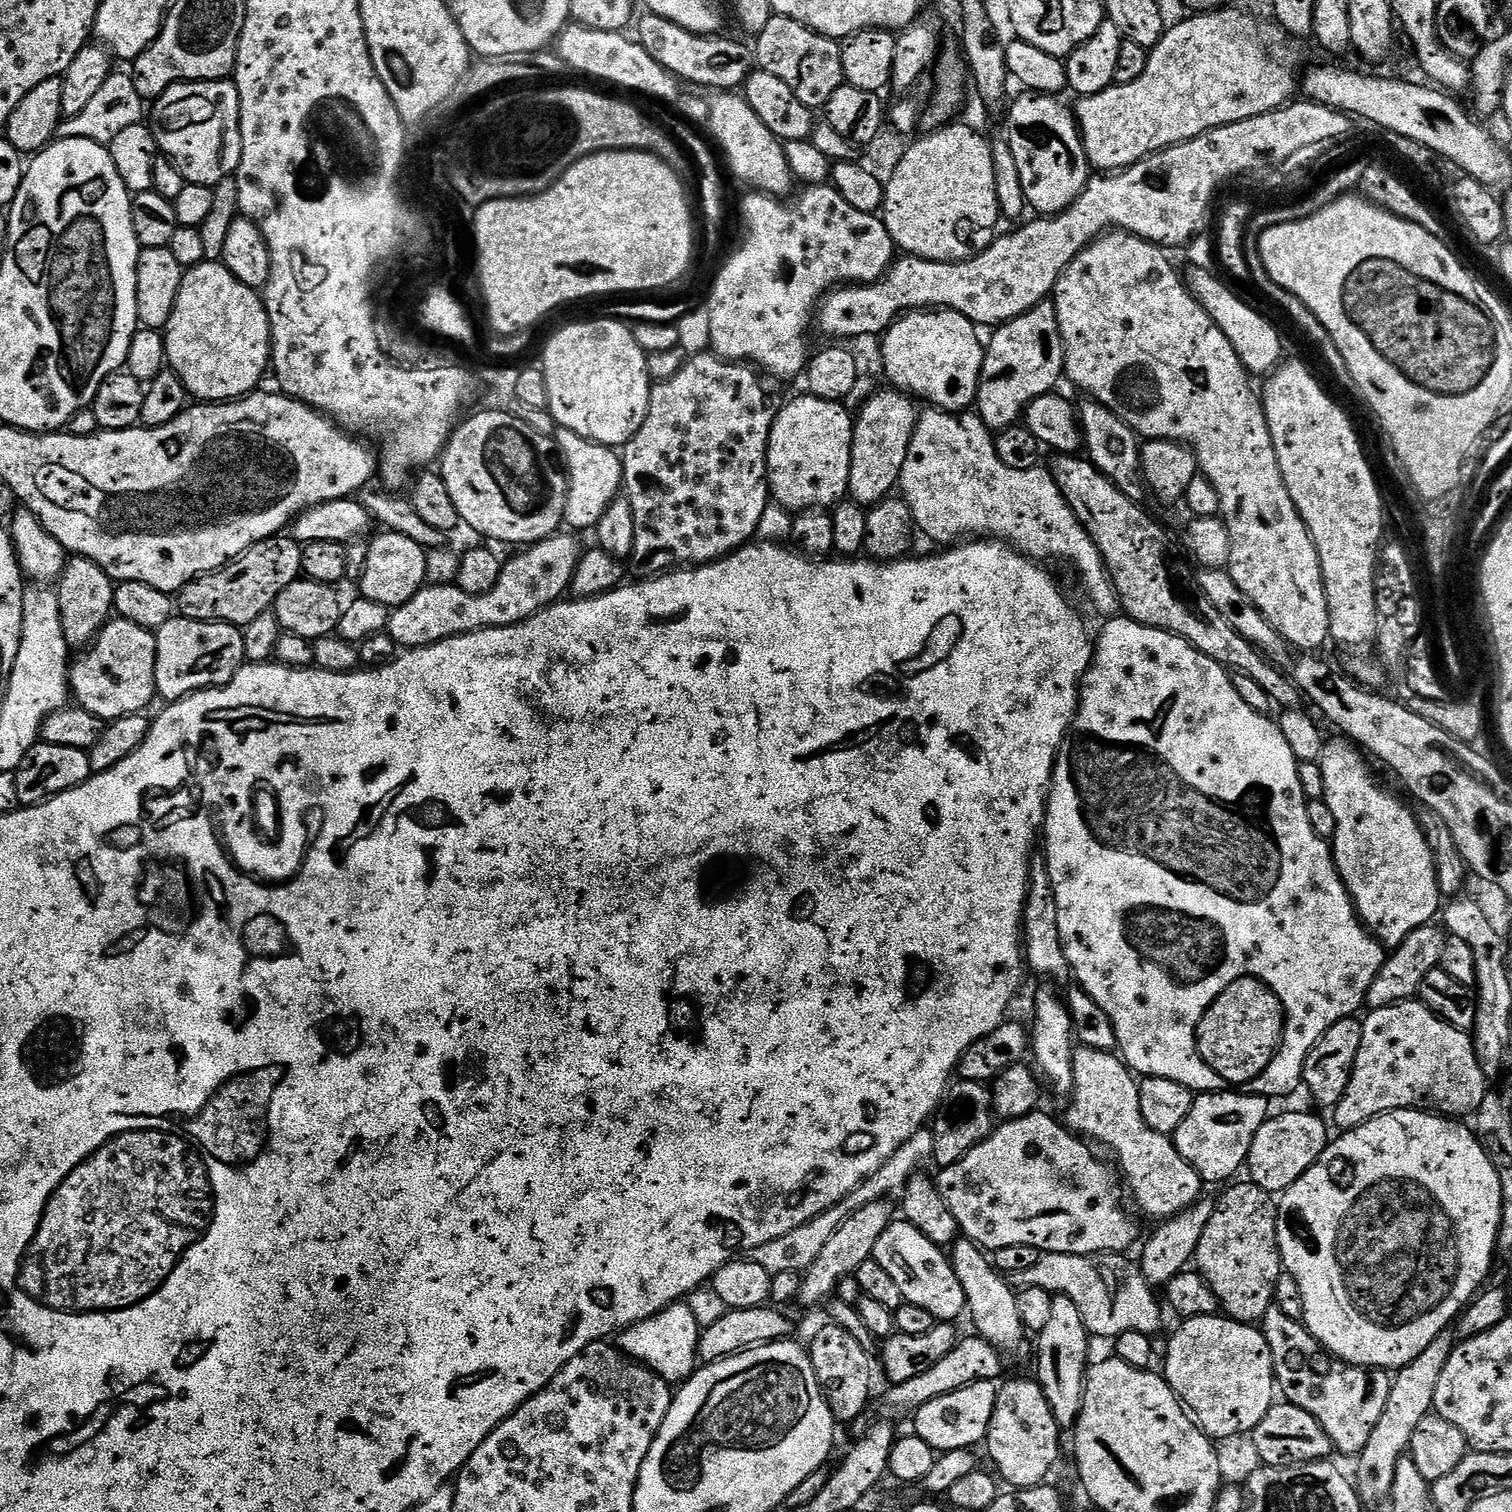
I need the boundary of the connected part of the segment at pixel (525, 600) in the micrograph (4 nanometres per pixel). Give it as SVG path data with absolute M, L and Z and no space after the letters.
M564 535L547 536L545 540L539 540L527 550L517 551L520 553L512 561L509 559L505 563L502 574L498 578L498 586L494 586L494 590L490 590L486 594L478 594L477 596L466 594L466 590L457 588L455 583L428 584L420 588L418 594L414 594L414 598L410 598L410 602L391 609L386 629L389 638L404 650L425 648L451 636L480 632L484 628L501 628L529 620L536 613L548 607L549 604L557 603L571 589L574 570L582 555L582 547L580 548L579 542L574 537Z

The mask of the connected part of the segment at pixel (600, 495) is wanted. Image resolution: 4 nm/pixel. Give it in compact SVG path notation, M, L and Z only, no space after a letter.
M557 427L554 439L568 478L564 524L572 528L595 529L602 514L606 514L609 506L621 495L624 482L624 461L621 453L607 444L587 440L561 427Z

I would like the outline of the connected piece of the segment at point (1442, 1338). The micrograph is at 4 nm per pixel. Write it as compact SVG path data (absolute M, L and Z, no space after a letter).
M1445 1330L1414 1362L1399 1369L1392 1376L1390 1394L1386 1398L1386 1410L1382 1410L1382 1418L1378 1418L1378 1426L1370 1430L1370 1442L1358 1454L1354 1487L1360 1496L1361 1505L1376 1504L1379 1500L1387 1501L1392 1495L1394 1470L1400 1459L1407 1453L1410 1438L1414 1438L1414 1430L1418 1430L1418 1422L1433 1411L1434 1386L1438 1386L1438 1374L1442 1374L1442 1366L1450 1358L1454 1347L1454 1336Z

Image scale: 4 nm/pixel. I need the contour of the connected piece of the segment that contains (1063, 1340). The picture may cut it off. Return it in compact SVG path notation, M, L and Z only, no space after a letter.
M1059 1294L1053 1295L1046 1326L1042 1326L1035 1340L1035 1379L1059 1427L1064 1430L1071 1429L1076 1419L1080 1417L1080 1403L1084 1400L1084 1373L1090 1367L1090 1359L1088 1360L1090 1333L1082 1322L1082 1314L1078 1314L1078 1306L1074 1306L1070 1298Z

